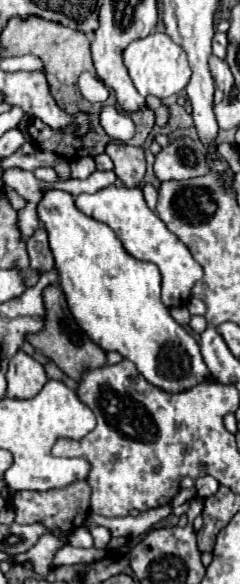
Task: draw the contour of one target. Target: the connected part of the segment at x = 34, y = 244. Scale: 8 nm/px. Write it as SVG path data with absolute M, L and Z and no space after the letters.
M42 226L28 240L26 248L28 248L28 258L30 258L30 270L38 270L42 274L54 270L54 258L52 258L52 252L48 248L46 230Z

